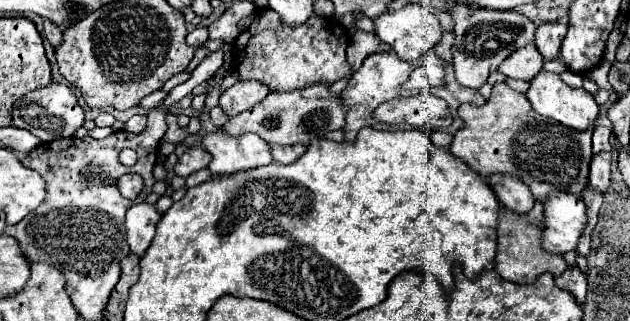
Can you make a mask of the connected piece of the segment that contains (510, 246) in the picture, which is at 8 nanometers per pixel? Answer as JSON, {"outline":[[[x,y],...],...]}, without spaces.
{"outline":[[[536,203],[534,209],[530,213],[524,213],[524,215],[518,215],[514,211],[500,207],[498,227],[496,227],[498,247],[496,247],[496,257],[494,257],[494,269],[502,279],[518,283],[518,285],[526,285],[526,283],[534,283],[536,277],[546,273],[546,271],[552,275],[560,275],[566,271],[568,265],[560,255],[540,251],[540,231],[542,231],[540,203]]]}

